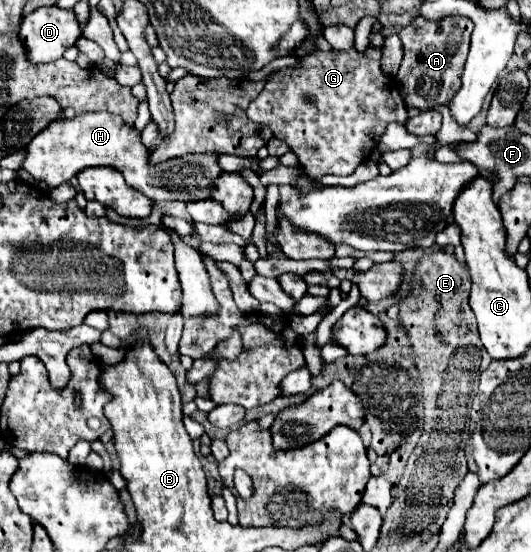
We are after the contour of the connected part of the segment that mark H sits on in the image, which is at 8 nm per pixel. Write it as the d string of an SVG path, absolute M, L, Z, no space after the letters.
M102 111L74 116L74 120L66 118L52 122L28 144L24 170L28 170L34 180L44 180L50 188L54 188L62 182L68 182L84 168L110 166L122 172L128 186L146 194L150 200L196 202L212 198L216 186L214 182L222 174L218 156L220 154L216 152L202 152L152 164L150 148L142 144L140 132L134 126L126 124L120 116Z

